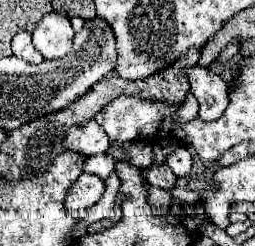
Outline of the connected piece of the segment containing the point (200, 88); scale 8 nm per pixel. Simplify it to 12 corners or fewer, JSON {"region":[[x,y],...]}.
{"region":[[185,67],[199,117],[215,121],[229,105],[221,75]]}

